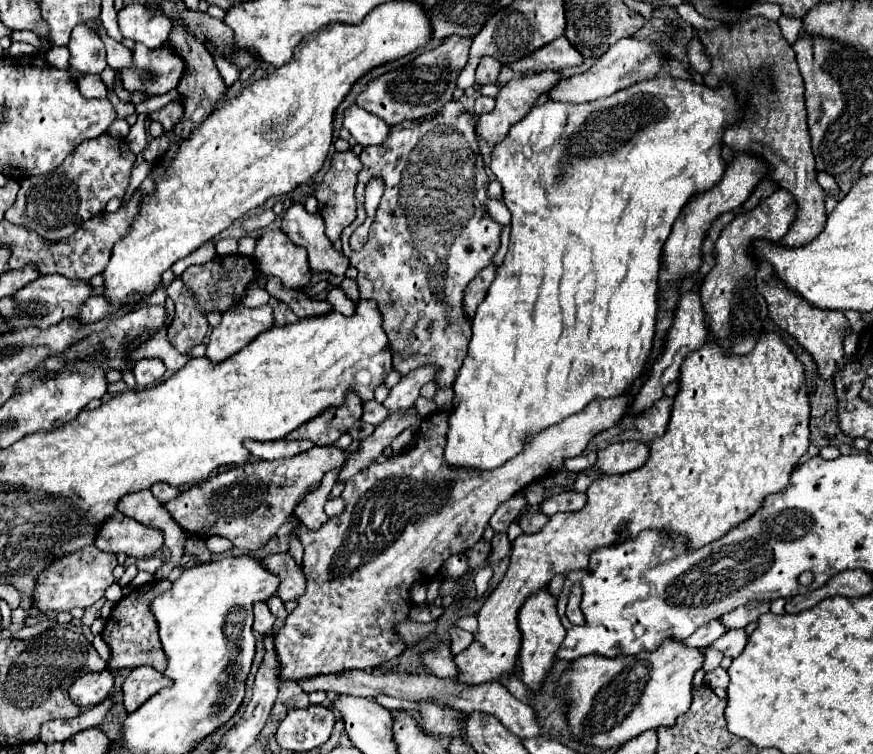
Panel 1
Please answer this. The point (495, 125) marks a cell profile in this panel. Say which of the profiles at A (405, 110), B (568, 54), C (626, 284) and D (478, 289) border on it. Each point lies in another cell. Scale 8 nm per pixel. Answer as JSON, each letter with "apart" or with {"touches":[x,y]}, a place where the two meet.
{"A":"apart","B":{"touches":[542,71]},"C":{"touches":[514,124]},"D":"apart"}

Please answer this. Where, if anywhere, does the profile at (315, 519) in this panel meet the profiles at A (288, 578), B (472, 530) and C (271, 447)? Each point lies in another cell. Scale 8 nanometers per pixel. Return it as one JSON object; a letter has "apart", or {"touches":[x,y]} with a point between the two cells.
{"A":"apart","B":{"touches":[312,527]},"C":"apart"}

